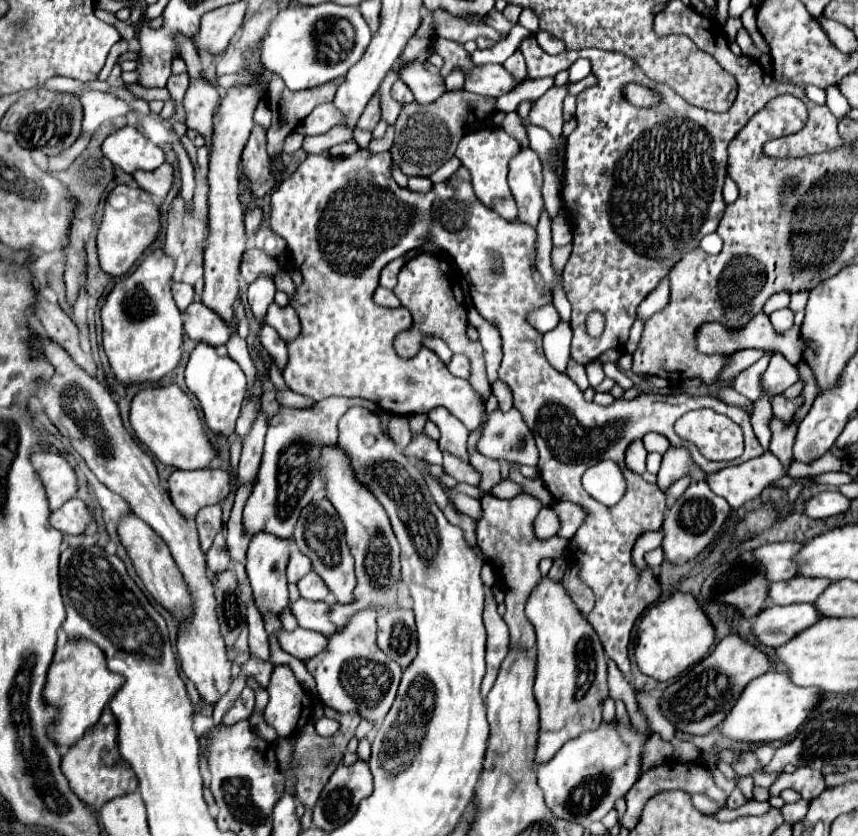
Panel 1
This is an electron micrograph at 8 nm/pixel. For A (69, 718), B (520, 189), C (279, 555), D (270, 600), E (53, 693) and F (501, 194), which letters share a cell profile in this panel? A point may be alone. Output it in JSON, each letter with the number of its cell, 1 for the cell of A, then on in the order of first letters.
{"A":1,"B":2,"C":3,"D":3,"E":1,"F":4}

